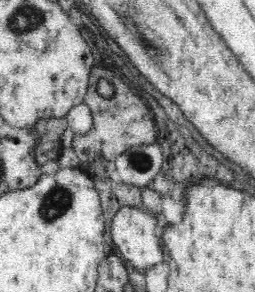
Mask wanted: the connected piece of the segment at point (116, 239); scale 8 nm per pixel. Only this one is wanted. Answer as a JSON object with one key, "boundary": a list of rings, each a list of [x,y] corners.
{"boundary":[[[123,206],[113,216],[111,238],[121,257],[141,273],[166,260],[162,239],[155,229],[156,215],[142,208]]]}

